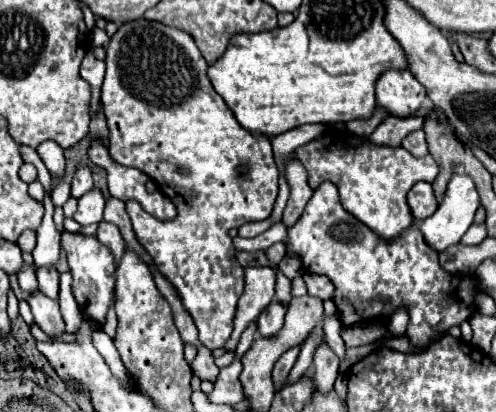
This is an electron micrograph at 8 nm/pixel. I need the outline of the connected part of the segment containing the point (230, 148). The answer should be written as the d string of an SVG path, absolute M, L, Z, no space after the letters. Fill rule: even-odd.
M138 18L134 22L126 22L118 28L118 32L110 38L108 42L108 50L106 50L106 78L104 78L104 86L102 86L102 106L104 106L104 116L108 120L108 152L110 152L110 158L114 162L120 162L122 166L132 166L132 168L138 168L140 172L144 172L152 182L158 184L158 190L168 196L174 204L176 204L176 218L169 221L161 221L151 215L141 207L141 205L135 200L129 200L126 202L126 210L132 220L132 228L136 232L136 240L140 240L140 244L144 246L144 250L150 254L152 262L156 264L156 270L168 278L168 282L174 286L178 298L182 300L182 306L188 310L188 314L192 316L196 328L198 328L198 338L200 342L208 348L208 350L214 350L214 348L222 348L226 344L226 340L230 338L232 334L232 324L234 324L234 312L236 312L236 304L238 304L238 298L244 290L244 268L238 264L238 260L234 258L236 252L234 252L234 246L232 246L232 238L228 236L230 228L240 228L242 224L246 222L260 222L260 220L266 220L270 214L272 214L272 208L274 208L274 202L276 202L276 196L278 196L278 168L274 164L274 156L272 156L272 146L270 146L270 140L268 136L254 136L252 132L244 130L234 114L228 110L226 102L216 94L216 90L212 88L208 76L206 76L206 70L208 70L208 62L202 58L196 42L192 40L190 34L186 34L184 30L176 30L172 26L166 26L166 24L160 24L160 22L150 22L146 18ZM246 164L248 166L248 174L246 176L240 176L238 174L238 166ZM180 168L186 168L188 174L180 174L178 170Z

